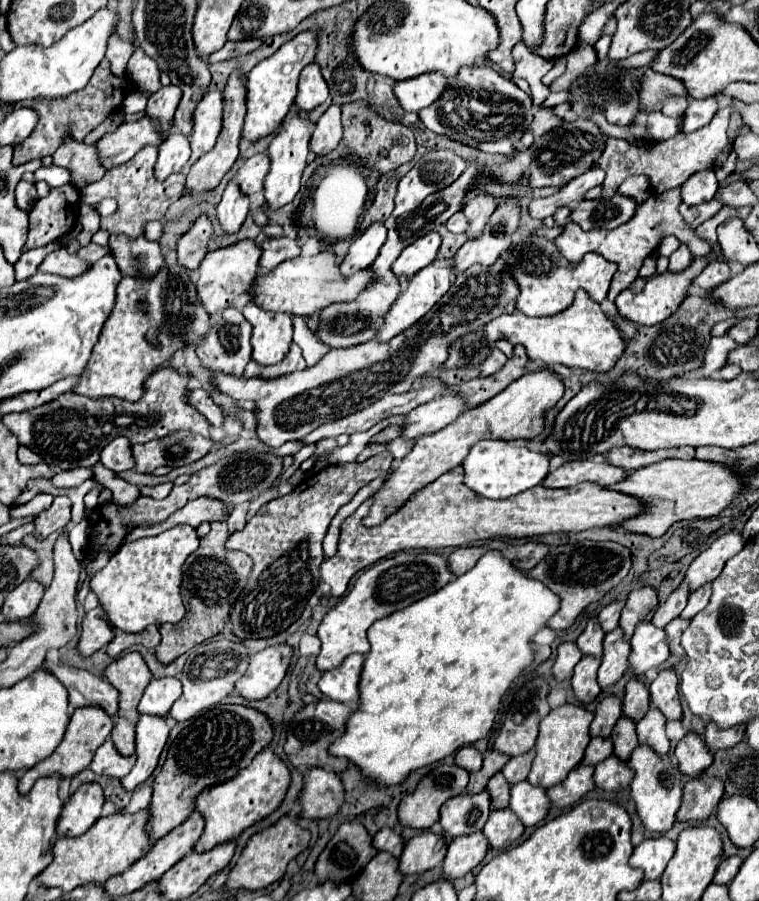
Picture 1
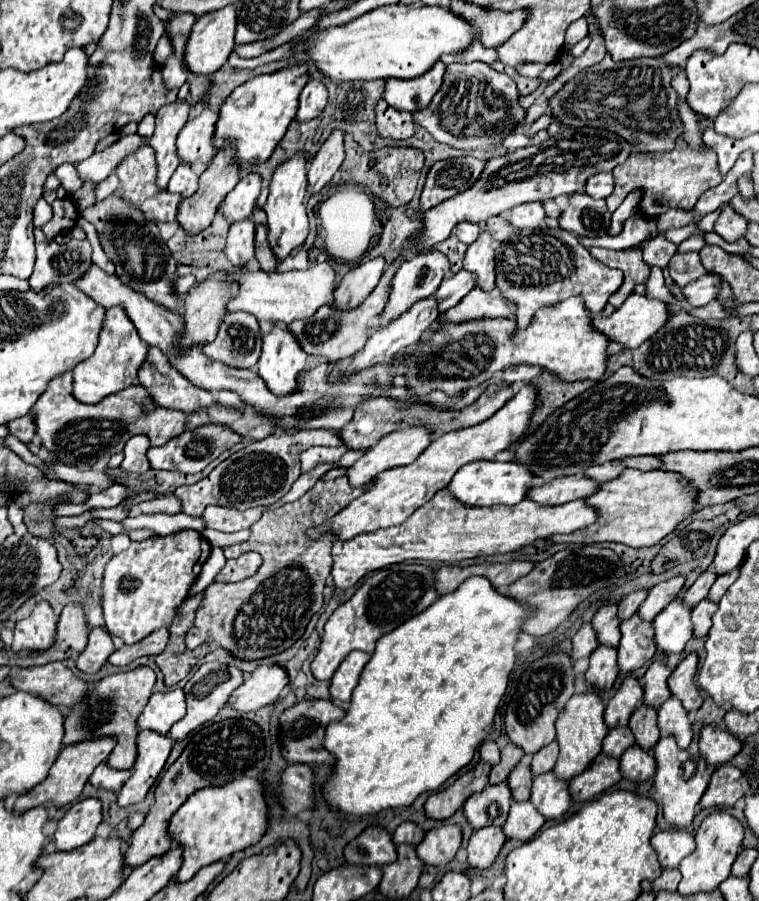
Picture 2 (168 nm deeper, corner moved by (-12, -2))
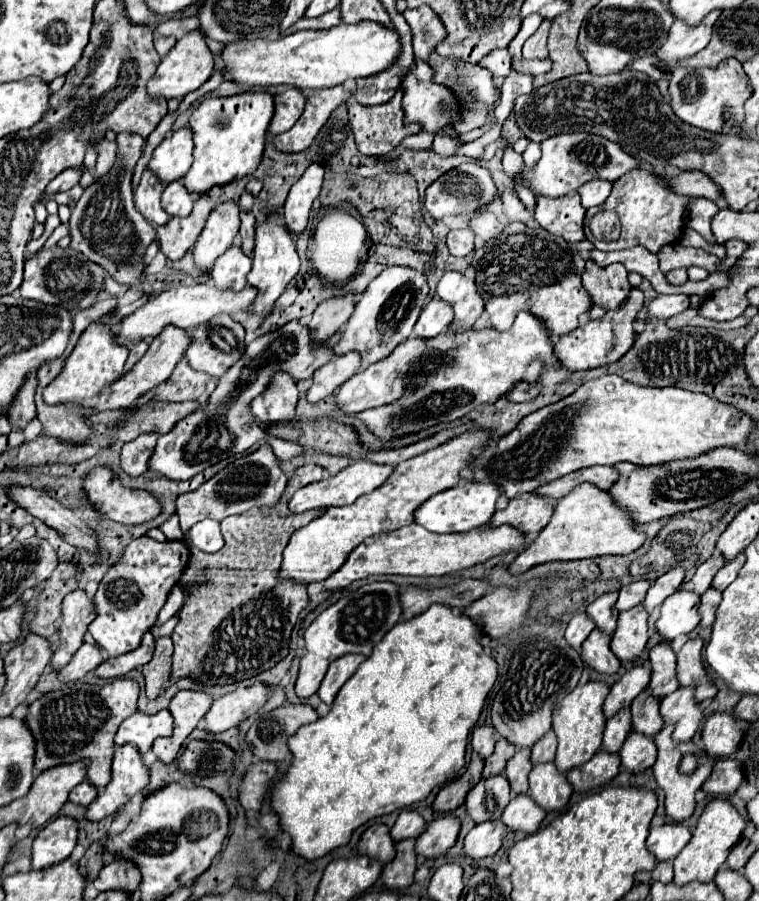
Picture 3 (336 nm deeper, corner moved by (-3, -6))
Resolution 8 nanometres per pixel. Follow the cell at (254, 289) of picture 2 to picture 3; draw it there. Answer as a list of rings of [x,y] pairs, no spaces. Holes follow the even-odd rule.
[[[212,283],[168,289],[168,291],[162,291],[160,295],[156,295],[154,299],[150,299],[148,303],[144,303],[142,307],[138,307],[134,313],[126,315],[120,321],[120,327],[116,327],[114,337],[116,337],[118,345],[128,345],[132,341],[160,335],[166,325],[174,325],[180,329],[194,329],[194,325],[200,325],[202,321],[210,321],[210,317],[214,317],[218,313],[238,315],[238,313],[242,313],[242,309],[246,309],[246,305],[250,305],[250,301],[254,301],[254,289],[250,289],[250,287],[244,287],[240,293],[226,293],[226,291],[214,289]]]

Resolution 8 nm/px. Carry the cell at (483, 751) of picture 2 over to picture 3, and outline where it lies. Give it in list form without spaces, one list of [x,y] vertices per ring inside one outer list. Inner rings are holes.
[[[478,725],[478,727],[474,727],[474,731],[472,731],[472,749],[478,753],[478,755],[482,755],[484,759],[486,757],[490,757],[490,753],[494,751],[494,727],[490,727],[490,725]]]

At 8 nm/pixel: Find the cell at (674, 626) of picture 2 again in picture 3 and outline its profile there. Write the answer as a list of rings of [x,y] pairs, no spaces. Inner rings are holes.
[[[688,589],[676,591],[662,603],[662,613],[660,619],[656,621],[656,631],[666,641],[690,633],[700,623],[698,605],[700,605],[700,595],[696,595],[694,591]]]

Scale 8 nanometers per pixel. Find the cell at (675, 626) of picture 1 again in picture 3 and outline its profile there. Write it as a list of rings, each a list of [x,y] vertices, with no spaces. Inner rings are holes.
[[[710,587],[704,595],[702,595],[702,601],[700,601],[700,615],[702,615],[702,621],[700,625],[702,627],[712,627],[714,625],[714,619],[716,619],[716,609],[718,609],[718,601],[722,599],[722,593],[714,587]]]

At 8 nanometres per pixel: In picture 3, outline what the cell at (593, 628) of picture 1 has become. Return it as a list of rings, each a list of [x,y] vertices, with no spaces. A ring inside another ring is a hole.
[[[618,591],[604,593],[596,601],[592,601],[586,609],[590,619],[596,621],[596,627],[606,633],[614,633],[614,629],[616,629],[616,621],[618,621],[618,611],[614,607],[616,599],[618,599]]]

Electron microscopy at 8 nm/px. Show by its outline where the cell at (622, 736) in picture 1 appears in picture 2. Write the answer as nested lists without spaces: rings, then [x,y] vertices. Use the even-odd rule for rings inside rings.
[[[637,707],[635,713],[631,715],[629,727],[635,735],[635,745],[641,749],[651,751],[653,745],[659,741],[659,729],[657,729],[657,711],[651,707]]]

